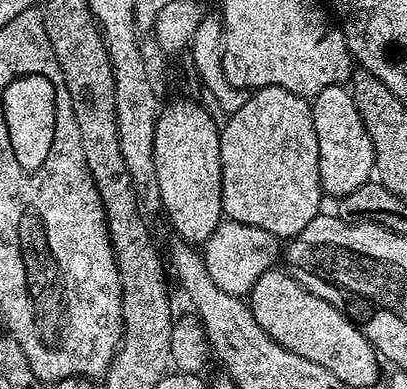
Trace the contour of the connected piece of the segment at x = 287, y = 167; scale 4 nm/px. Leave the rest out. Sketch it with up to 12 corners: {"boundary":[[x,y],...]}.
{"boundary":[[258,87],[220,127],[224,215],[321,214],[312,104]]}

